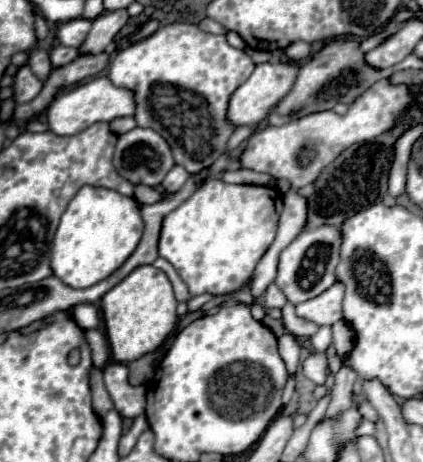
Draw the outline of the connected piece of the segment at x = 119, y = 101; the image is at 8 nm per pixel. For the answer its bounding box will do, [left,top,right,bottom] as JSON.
[47,77,135,135]

